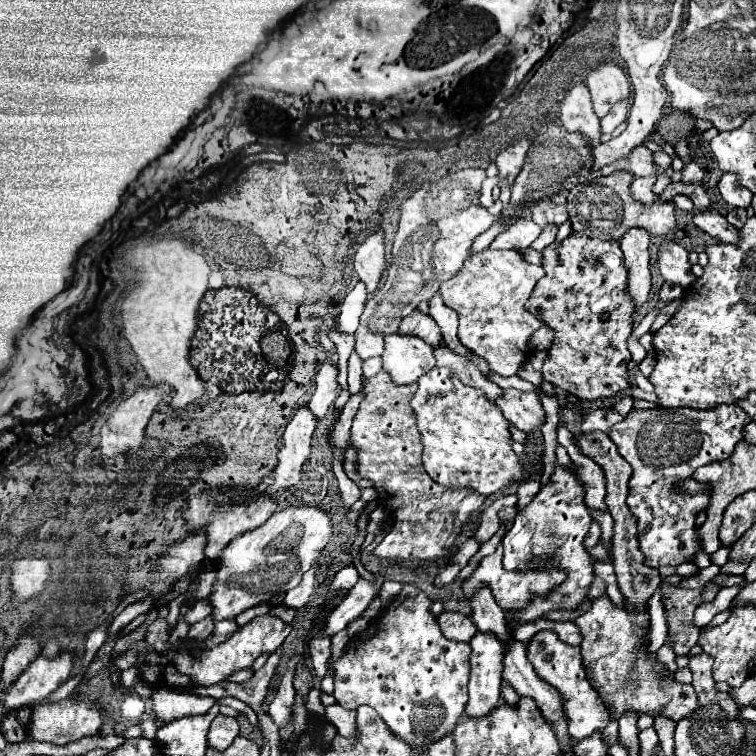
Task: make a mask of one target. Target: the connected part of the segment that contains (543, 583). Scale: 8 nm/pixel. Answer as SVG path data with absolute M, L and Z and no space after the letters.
M498 547L492 555L484 557L484 559L480 561L478 569L464 581L464 585L462 585L462 589L464 589L462 595L464 595L464 597L470 597L476 589L480 589L482 585L488 585L488 587L492 589L492 593L494 593L494 599L498 601L498 605L500 605L502 609L512 609L512 611L516 611L518 607L520 607L520 609L526 607L526 603L530 601L530 597L532 597L534 593L546 595L546 593L552 591L556 585L560 585L564 579L566 579L566 575L564 575L564 571L560 571L560 569L506 571L506 569L502 567L502 549Z

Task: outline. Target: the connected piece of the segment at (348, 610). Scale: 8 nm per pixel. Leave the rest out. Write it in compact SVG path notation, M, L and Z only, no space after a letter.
M360 577L358 583L348 591L348 595L344 597L344 601L328 615L326 619L326 625L324 625L324 633L322 635L336 635L338 631L346 629L346 625L358 617L368 605L370 601L374 599L374 595L378 593L380 585L384 583L382 577L378 577L376 583L370 583L368 579Z

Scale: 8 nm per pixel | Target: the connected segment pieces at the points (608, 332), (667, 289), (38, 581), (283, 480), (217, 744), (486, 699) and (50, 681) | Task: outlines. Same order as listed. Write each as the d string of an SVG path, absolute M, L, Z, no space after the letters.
M572 233L560 243L542 251L546 275L536 283L526 309L538 313L554 329L550 357L542 367L542 377L554 387L582 399L614 397L630 387L628 337L632 331L634 305L626 295L626 277L622 249L614 241L586 239L584 233Z
M664 283L664 285L662 285L662 289L660 289L660 301L670 303L672 299L678 299L682 293L684 293L684 289L682 289L680 285L670 285L670 283Z
M32 557L32 559L18 559L12 563L12 573L10 573L10 583L12 589L16 587L16 599L28 599L34 597L44 589L44 583L50 575L50 563L42 557Z
M300 407L298 413L284 429L282 447L278 451L278 465L272 471L272 485L264 495L276 495L282 489L288 489L300 481L300 471L304 461L310 455L310 439L316 429L316 419L308 407Z
M218 715L208 731L208 745L216 751L224 751L226 747L232 745L234 737L238 735L238 721L234 717L226 717L226 715Z
M478 631L472 641L472 657L470 657L470 701L466 705L466 713L470 717L482 717L490 709L498 705L500 685L502 685L502 669L504 655L508 643L500 641L492 631Z
M60 653L54 659L38 657L30 667L12 683L4 703L4 715L14 713L18 707L44 701L54 689L58 689L72 671L72 655Z

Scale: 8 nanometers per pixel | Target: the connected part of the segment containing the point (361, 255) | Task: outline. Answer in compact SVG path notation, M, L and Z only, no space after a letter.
M382 233L370 235L356 251L354 257L354 269L360 277L360 281L366 285L368 295L374 295L380 283L380 277L386 269L386 257L384 257L384 243Z

